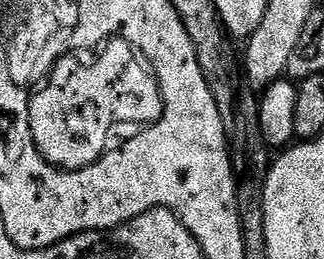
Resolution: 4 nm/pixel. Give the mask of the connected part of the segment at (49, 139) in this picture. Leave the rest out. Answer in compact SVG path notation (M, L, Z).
M114 37L97 53L90 63L84 63L81 60L84 58L76 54L66 55L49 72L47 82L44 84L46 87L38 95L36 92L29 101L29 124L33 134L33 146L39 149L42 159L54 167L61 168L62 171L78 171L82 164L93 159L93 156L101 151L110 123L117 123L118 120L138 120L150 125L166 114L167 103L163 98L161 84L127 40Z

